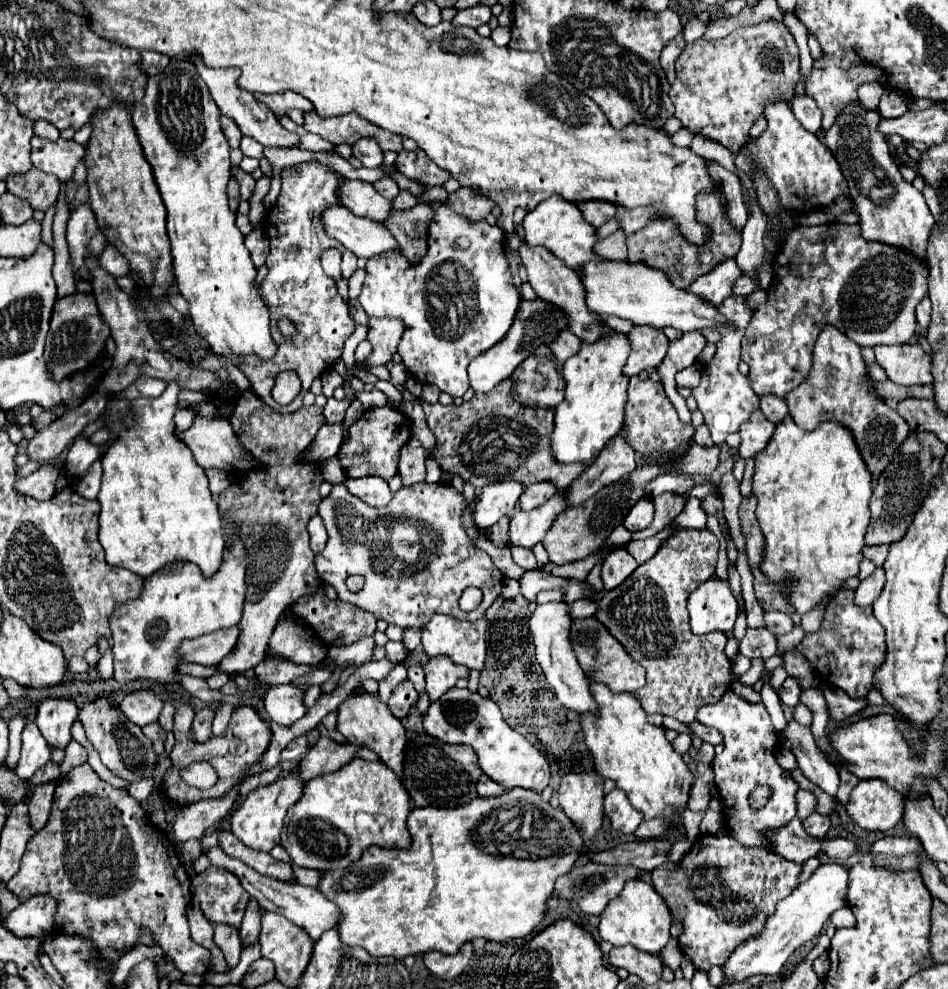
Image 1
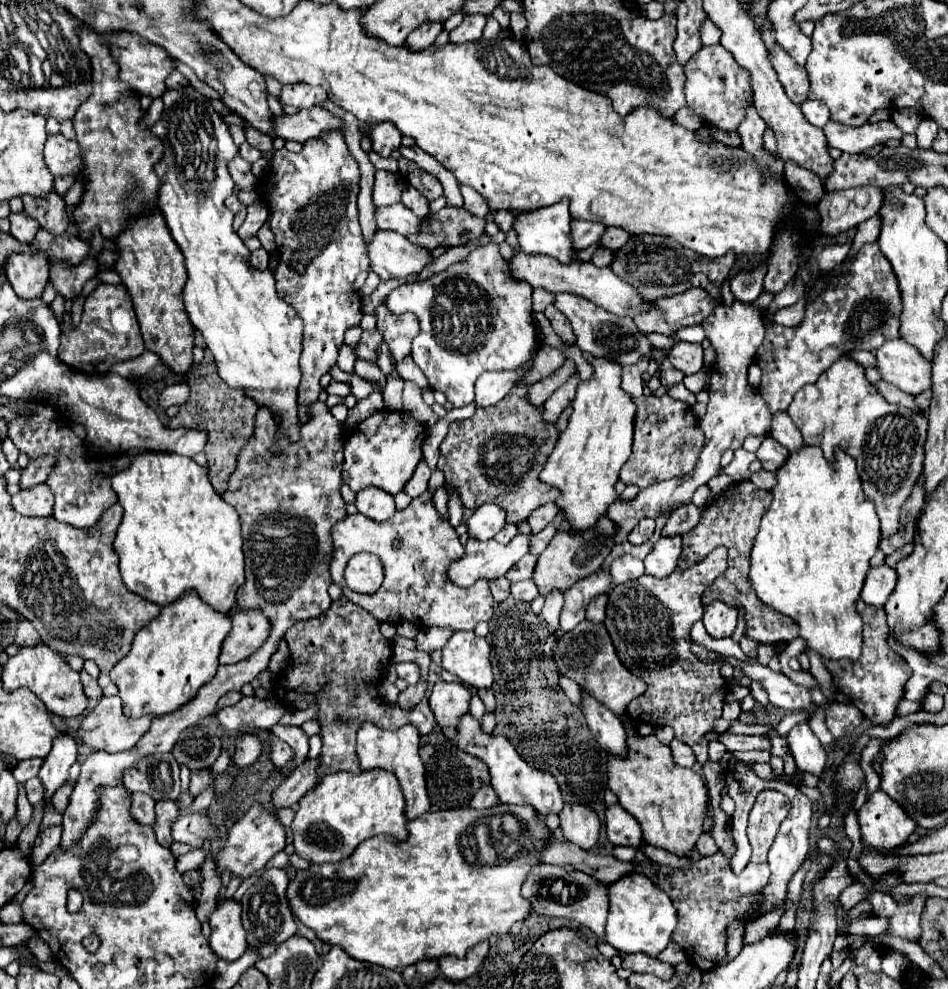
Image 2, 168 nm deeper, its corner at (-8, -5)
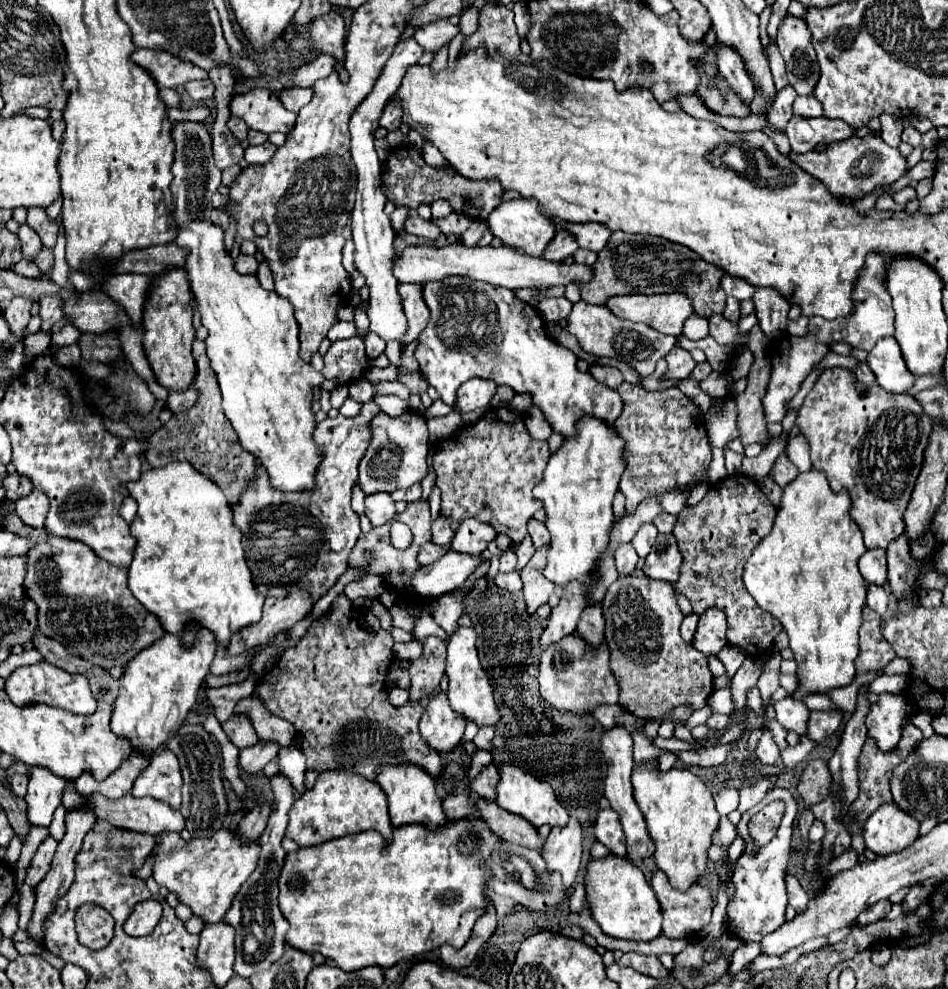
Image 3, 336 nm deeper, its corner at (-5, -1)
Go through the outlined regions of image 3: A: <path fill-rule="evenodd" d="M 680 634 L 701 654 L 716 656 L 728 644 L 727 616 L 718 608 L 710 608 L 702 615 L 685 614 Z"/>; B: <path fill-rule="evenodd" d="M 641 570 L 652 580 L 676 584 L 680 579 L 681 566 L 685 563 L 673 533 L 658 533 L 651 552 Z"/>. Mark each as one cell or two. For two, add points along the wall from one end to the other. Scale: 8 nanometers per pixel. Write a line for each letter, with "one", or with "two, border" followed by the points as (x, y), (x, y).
A: two, border (699, 615), (695, 629), (691, 643)
B: one

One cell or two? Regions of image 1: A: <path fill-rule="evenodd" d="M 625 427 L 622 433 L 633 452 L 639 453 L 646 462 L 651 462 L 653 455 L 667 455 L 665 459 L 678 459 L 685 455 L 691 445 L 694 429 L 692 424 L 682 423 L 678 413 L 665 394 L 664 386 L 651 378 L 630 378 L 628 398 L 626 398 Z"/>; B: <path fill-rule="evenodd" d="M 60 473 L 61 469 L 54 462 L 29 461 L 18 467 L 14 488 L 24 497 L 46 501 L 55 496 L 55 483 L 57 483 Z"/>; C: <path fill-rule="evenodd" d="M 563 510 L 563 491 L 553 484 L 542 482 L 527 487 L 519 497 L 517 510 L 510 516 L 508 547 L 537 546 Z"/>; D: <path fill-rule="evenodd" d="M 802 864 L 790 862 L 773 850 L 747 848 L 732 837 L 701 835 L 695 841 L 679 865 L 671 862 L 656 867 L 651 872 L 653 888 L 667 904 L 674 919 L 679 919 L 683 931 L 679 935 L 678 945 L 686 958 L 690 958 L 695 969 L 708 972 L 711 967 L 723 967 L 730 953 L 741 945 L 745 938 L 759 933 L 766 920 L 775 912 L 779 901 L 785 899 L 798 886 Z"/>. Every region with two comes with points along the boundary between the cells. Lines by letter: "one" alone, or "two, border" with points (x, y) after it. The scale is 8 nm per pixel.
A: one
B: two, border (50, 462), (39, 466), (28, 475), (16, 480)
C: two, border (558, 491), (531, 510), (517, 509)
D: one

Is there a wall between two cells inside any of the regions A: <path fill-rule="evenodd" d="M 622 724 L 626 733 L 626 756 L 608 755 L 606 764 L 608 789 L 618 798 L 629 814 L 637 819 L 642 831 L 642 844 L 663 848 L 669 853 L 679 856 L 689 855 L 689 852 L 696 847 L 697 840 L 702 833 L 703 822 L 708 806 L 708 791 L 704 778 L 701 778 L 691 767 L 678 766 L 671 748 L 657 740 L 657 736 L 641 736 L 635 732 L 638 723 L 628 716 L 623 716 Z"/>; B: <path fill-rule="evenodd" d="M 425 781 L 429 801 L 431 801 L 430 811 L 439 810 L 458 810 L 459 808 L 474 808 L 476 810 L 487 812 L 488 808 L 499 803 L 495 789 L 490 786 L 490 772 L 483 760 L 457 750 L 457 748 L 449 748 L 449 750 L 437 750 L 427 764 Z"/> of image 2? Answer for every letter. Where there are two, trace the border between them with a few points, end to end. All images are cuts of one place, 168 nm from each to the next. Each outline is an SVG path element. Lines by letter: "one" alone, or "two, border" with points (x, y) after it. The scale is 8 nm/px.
A: one
B: two, border (489, 785), (483, 785), (472, 796), (469, 803), (470, 806)

